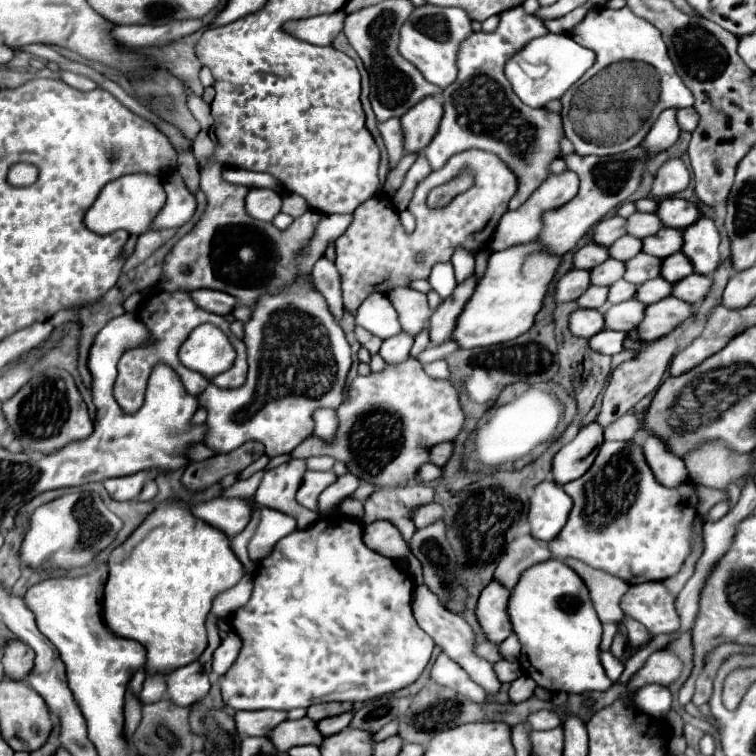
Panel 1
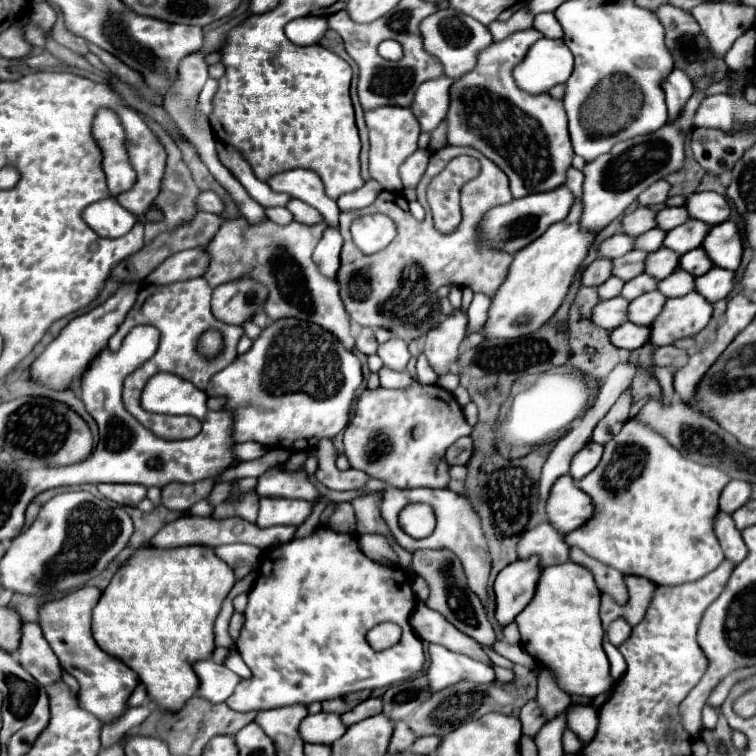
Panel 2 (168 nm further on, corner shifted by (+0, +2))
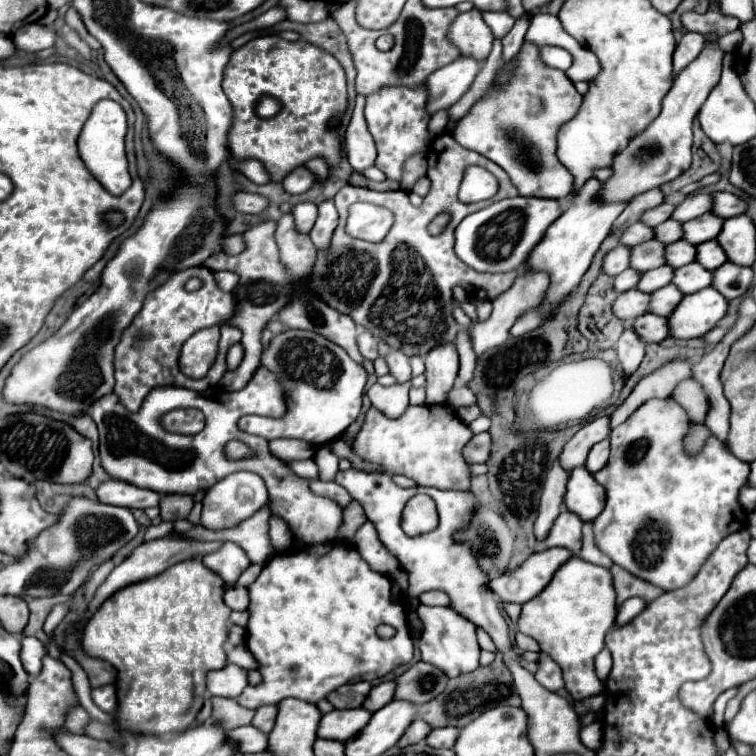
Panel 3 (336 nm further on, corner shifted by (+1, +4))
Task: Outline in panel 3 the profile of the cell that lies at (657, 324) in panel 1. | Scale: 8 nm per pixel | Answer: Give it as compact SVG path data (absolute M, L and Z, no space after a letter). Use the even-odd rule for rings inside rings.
M712 287L684 295L668 317L670 335L676 339L704 337L726 315L726 299Z

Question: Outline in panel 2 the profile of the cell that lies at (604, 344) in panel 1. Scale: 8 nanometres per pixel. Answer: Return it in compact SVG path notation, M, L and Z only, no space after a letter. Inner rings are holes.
M625 321L621 327L613 329L611 341L613 341L613 345L623 347L623 349L629 349L629 351L639 349L645 343L649 343L649 327L635 325L631 321Z

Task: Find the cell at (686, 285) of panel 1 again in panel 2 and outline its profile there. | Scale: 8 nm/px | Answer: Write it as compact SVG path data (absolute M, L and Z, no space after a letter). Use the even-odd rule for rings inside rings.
M713 267L705 275L697 277L697 293L701 293L711 303L725 299L733 289L735 289L735 271Z

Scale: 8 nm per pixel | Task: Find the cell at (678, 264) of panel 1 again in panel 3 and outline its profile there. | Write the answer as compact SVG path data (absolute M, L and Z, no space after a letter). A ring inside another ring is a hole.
M712 239L712 241L700 243L700 245L696 247L696 261L698 261L704 269L714 271L714 269L718 269L718 267L726 261L726 255L724 255L722 247Z

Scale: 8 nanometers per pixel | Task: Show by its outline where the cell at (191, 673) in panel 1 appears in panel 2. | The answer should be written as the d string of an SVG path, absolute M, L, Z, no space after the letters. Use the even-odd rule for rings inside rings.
M211 659L195 663L195 673L201 681L197 695L205 697L213 703L227 701L241 681L241 677L237 673L229 671L225 665L219 665Z

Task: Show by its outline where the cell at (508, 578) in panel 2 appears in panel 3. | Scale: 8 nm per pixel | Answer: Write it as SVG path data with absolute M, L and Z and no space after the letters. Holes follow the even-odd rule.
M562 547L534 551L514 571L504 573L498 579L492 579L490 589L494 589L494 593L502 599L502 603L522 605L522 603L534 599L548 585L554 571L566 559L570 559L570 555L568 555L568 551L562 551Z

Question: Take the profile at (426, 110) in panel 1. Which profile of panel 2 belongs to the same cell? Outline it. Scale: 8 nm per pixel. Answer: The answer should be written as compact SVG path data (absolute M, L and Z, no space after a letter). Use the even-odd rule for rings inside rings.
M437 77L433 81L421 83L411 105L415 117L421 123L421 131L433 131L447 115L449 109L449 87L453 79Z

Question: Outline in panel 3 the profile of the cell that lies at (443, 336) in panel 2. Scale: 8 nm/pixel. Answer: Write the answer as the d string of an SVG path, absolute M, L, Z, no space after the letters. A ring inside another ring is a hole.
M454 343L436 345L424 355L426 363L426 405L438 405L446 401L448 391L458 375L458 351Z

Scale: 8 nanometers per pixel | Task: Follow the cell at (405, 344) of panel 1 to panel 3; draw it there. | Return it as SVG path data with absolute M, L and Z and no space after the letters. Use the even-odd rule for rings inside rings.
M392 349L384 359L386 359L388 367L390 367L390 373L398 379L398 383L404 383L404 381L408 381L412 377L408 355L404 355L404 351Z

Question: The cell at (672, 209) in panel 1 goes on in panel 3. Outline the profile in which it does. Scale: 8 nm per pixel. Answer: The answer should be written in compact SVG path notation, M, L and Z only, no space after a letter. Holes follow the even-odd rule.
M712 193L712 213L718 217L736 217L746 211L746 203L732 193Z

